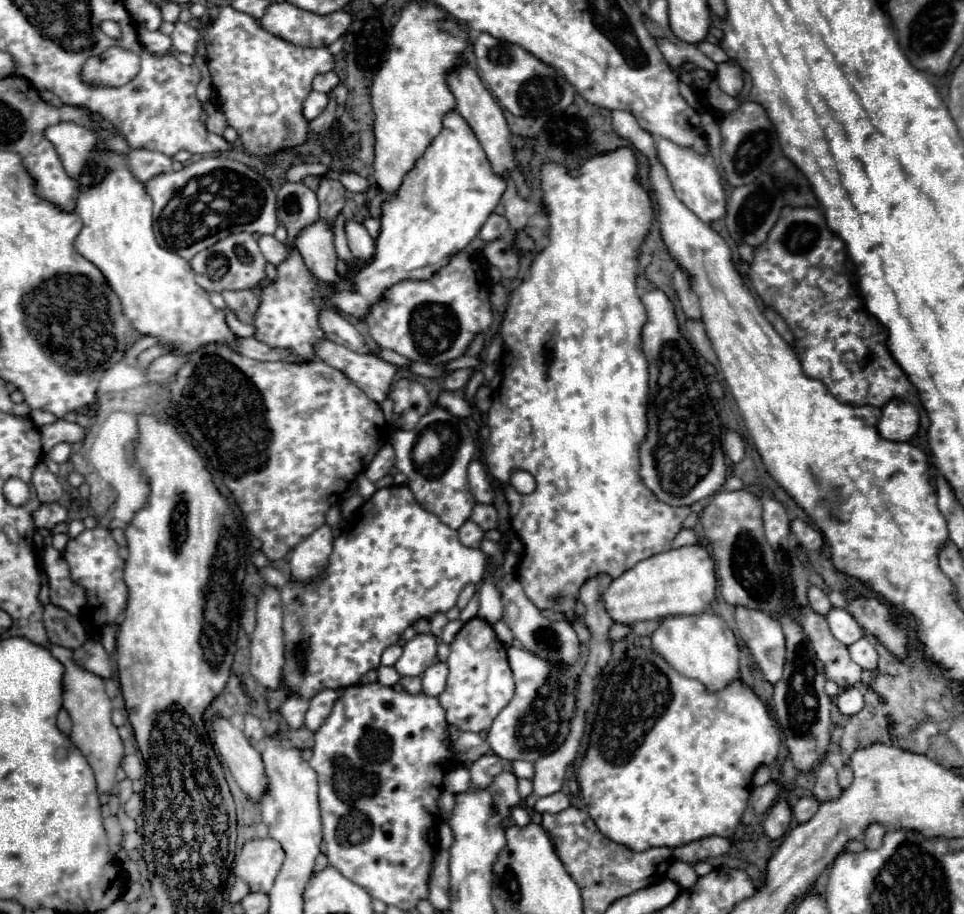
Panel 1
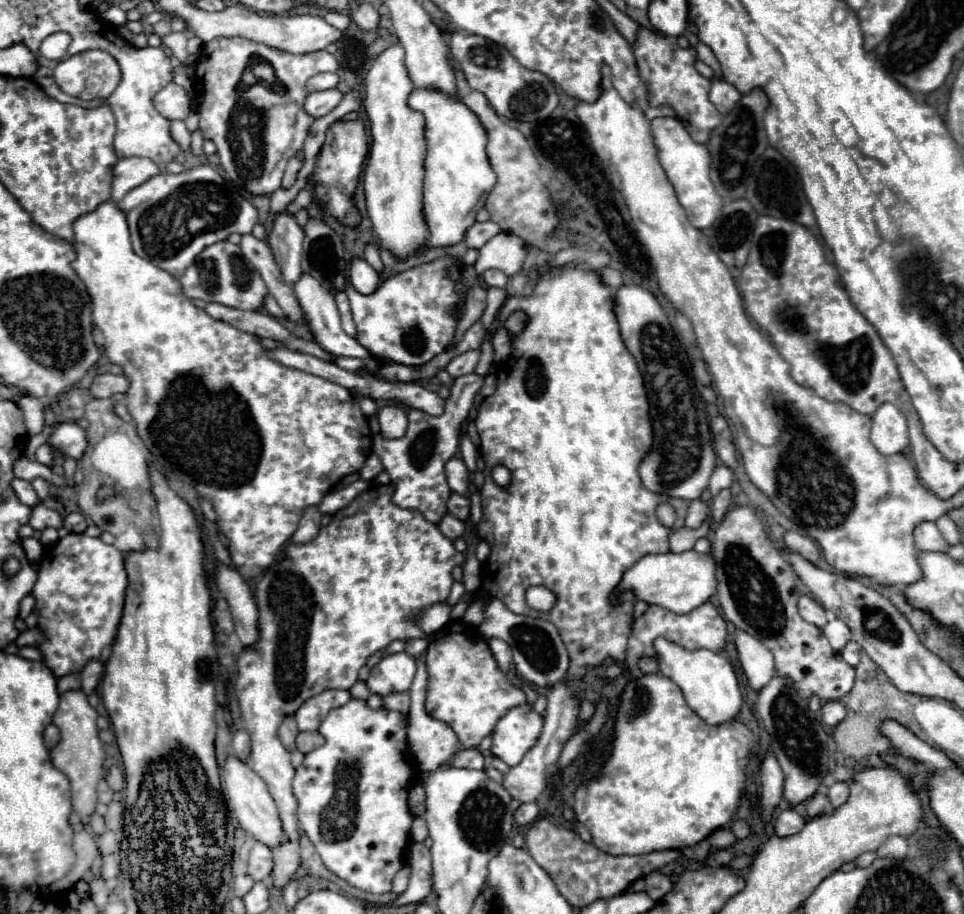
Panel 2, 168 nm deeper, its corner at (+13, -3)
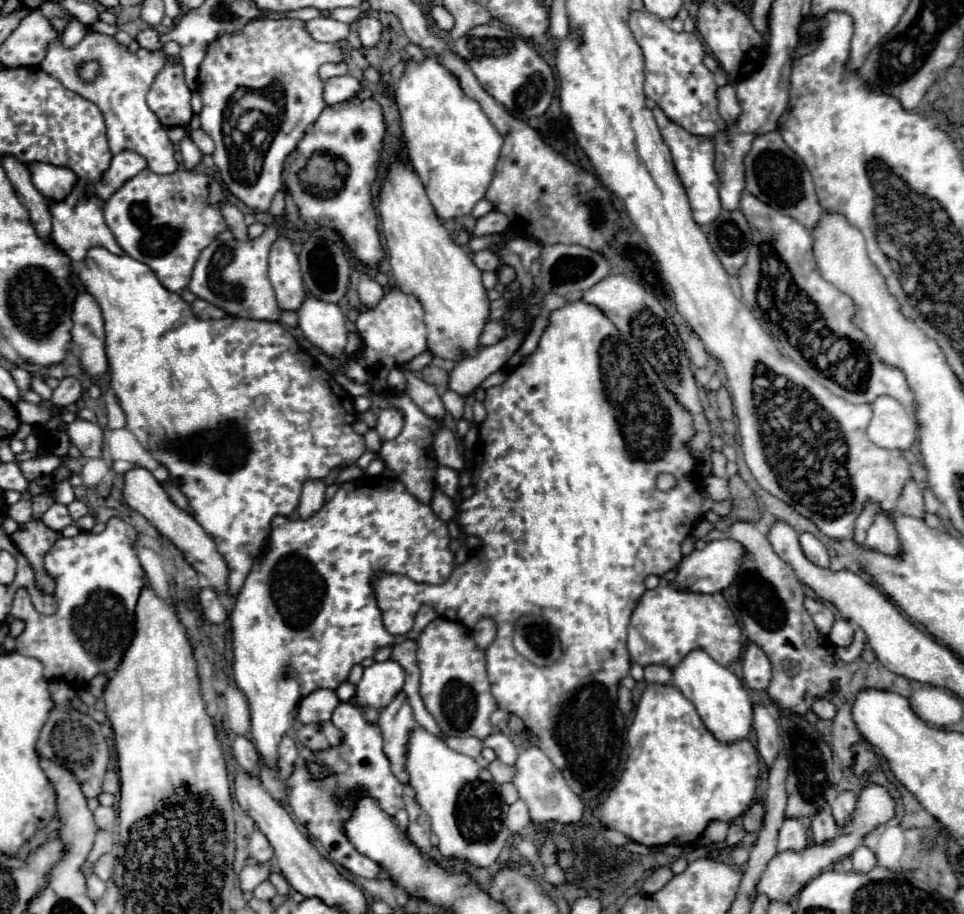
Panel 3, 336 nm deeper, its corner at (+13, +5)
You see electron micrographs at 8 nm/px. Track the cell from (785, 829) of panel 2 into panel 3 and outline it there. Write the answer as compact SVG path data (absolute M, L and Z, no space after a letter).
M786 818L780 832L778 832L778 852L782 850L802 850L806 846L808 836L806 828L796 818Z

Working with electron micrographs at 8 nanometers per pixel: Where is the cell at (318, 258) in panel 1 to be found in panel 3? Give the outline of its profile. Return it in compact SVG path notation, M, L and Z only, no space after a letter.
M306 296L298 308L298 328L316 344L324 354L344 358L344 346L348 330L344 326L344 314L338 304L324 302L316 296Z

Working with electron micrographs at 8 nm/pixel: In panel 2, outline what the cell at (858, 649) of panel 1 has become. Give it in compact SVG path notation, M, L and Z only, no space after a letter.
M848 642L846 648L840 652L842 658L850 664L850 666L856 666L860 662L860 646L856 642Z

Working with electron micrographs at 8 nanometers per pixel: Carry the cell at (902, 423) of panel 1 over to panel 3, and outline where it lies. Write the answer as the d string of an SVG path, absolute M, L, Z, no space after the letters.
M882 396L872 402L872 422L868 426L868 438L882 448L896 448L896 450L910 450L916 440L916 426L906 408L890 398Z

